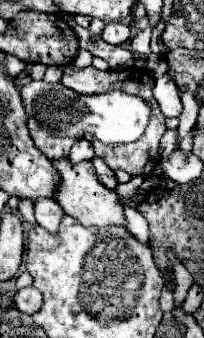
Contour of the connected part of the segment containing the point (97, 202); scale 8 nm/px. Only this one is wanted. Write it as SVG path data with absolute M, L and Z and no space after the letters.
M63 156L61 160L51 160L53 166L57 168L61 182L57 186L57 192L53 194L53 200L57 204L61 204L63 212L73 216L75 220L79 220L83 226L95 226L95 228L103 228L103 226L125 226L125 216L123 216L123 208L117 202L117 194L107 190L95 176L95 168L89 160L77 162L73 164L69 160L69 156Z

